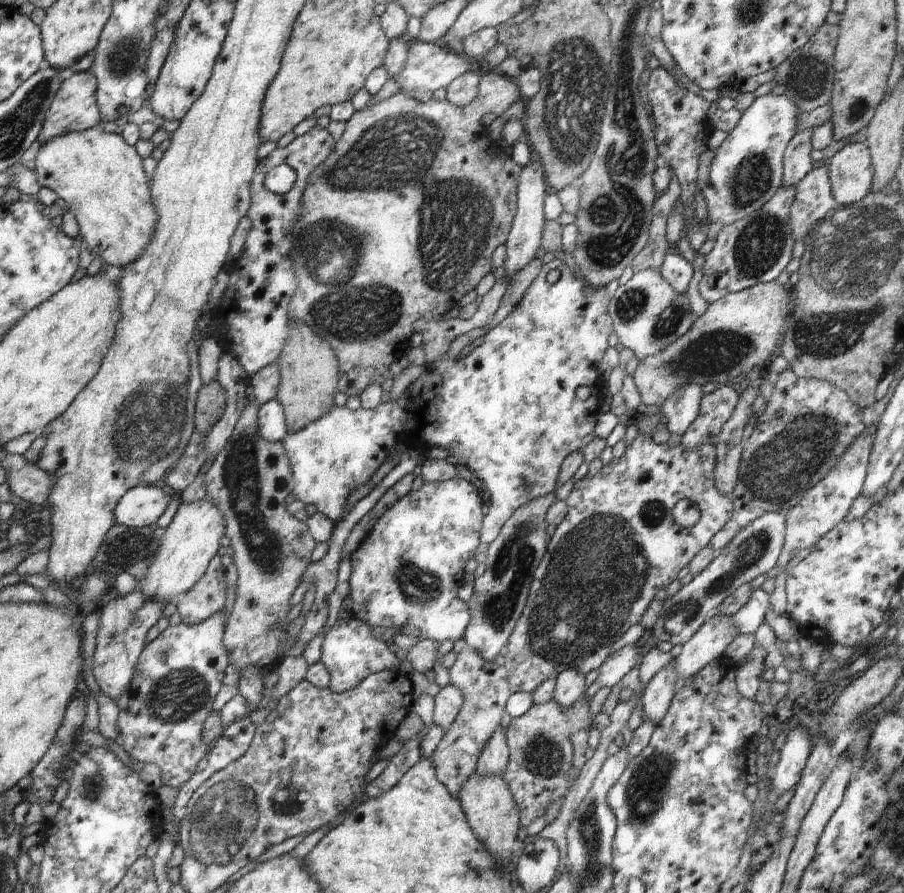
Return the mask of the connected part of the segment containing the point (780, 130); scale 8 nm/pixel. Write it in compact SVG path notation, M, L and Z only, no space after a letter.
M767 93L760 97L756 97L752 102L750 107L744 111L738 124L730 131L730 134L723 141L722 145L715 149L716 155L714 156L708 173L708 184L701 190L704 195L704 200L707 202L707 212L709 214L708 220L710 222L722 222L722 224L732 224L741 218L746 218L747 216L753 215L754 212L760 210L763 204L766 204L773 196L774 193L783 184L783 156L792 137L796 134L796 125L798 124L798 115L800 110L794 101L791 101L786 95L774 95L772 93Z

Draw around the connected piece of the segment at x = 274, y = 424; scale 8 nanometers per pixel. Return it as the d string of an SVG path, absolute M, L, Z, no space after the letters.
M276 398L269 400L259 408L257 421L260 436L270 442L283 441L289 434L283 406Z

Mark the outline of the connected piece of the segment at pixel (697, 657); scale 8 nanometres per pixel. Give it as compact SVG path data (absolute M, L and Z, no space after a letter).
M715 615L709 618L682 645L680 655L674 659L677 675L686 680L711 660L721 659L726 648L738 635L731 616Z

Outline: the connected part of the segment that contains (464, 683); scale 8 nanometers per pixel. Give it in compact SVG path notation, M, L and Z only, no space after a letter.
M465 647L457 656L456 662L449 668L449 682L463 694L456 720L444 733L440 744L429 758L433 764L437 779L457 798L459 788L468 776L477 770L480 751L486 741L500 726L506 712L506 701L510 698L508 671L504 665L485 661L474 649Z

